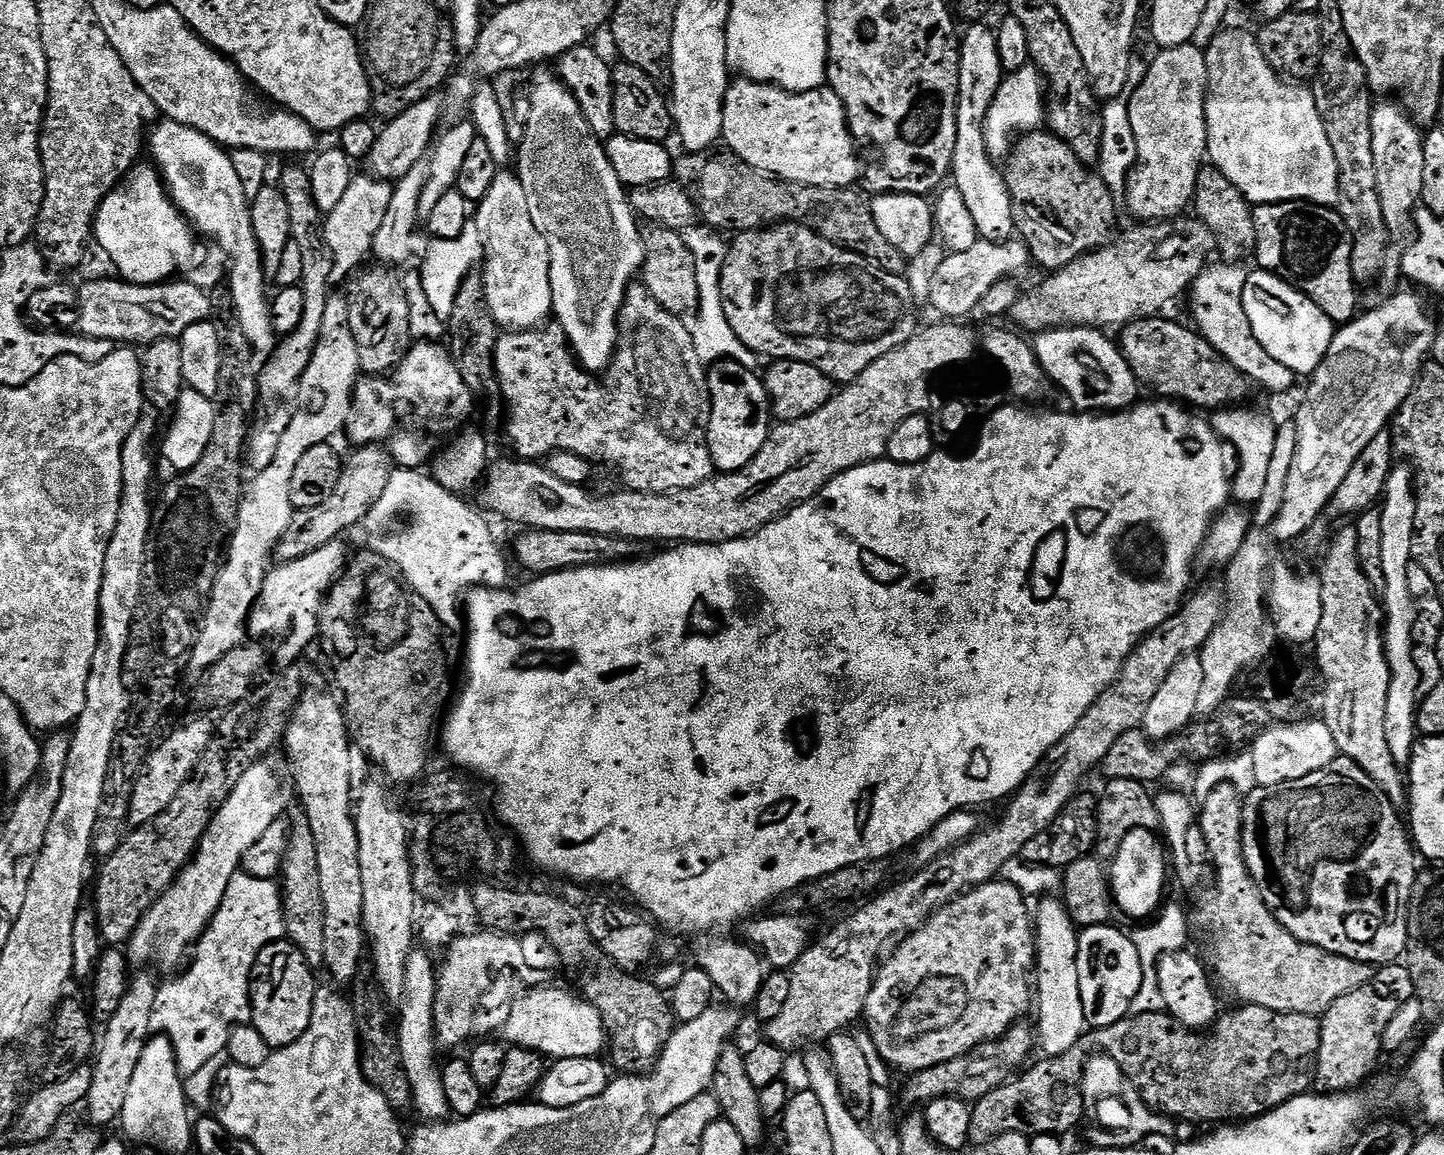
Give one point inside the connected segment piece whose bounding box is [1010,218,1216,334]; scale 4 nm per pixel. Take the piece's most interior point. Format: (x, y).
(1152, 266)

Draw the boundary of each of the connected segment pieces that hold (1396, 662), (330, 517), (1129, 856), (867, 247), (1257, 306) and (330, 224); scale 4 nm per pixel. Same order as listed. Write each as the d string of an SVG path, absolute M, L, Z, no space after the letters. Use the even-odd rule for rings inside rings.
M1400 462L1393 467L1384 487L1382 505L1382 570L1384 587L1382 607L1384 609L1384 653L1390 666L1390 690L1386 698L1386 743L1396 763L1404 766L1412 758L1412 747L1418 739L1416 713L1418 711L1418 691L1420 671L1412 653L1414 647L1414 627L1418 619L1416 603L1410 594L1410 566L1413 561L1411 543L1414 540L1416 510L1416 485L1414 473L1407 463Z
M379 444L360 446L355 451L352 457L347 457L344 473L338 482L338 490L334 490L332 497L320 508L305 508L293 515L290 526L274 553L280 564L306 558L306 554L314 554L314 550L340 540L343 532L350 531L359 520L367 518L372 507L375 509L379 505L390 482L390 474L394 471L392 453Z
M1148 828L1132 830L1119 844L1111 861L1112 868L1110 864L1110 887L1115 905L1132 918L1144 918L1140 920L1149 919L1163 903L1168 856L1155 836Z
M721 150L717 156L709 155L705 158L700 154L684 154L675 161L674 180L681 184L696 201L698 216L705 225L719 230L739 234L741 232L755 232L763 230L773 224L801 224L810 230L814 230L822 238L846 248L850 252L856 252L862 258L869 260L876 267L886 270L895 276L904 276L908 269L909 261L900 251L894 247L887 238L878 230L878 222L874 222L872 205L867 199L856 193L855 187L851 188L823 188L822 186L802 186L789 180L778 180L774 176L767 176L764 172L750 167L742 158L738 158L733 152Z
M1252 270L1246 278L1242 302L1246 318L1250 318L1250 330L1254 330L1254 338L1258 338L1262 350L1266 350L1274 362L1282 362L1282 366L1300 378L1311 377L1318 370L1330 350L1334 325L1318 305L1306 298L1306 294L1272 272Z
M371 174L353 175L342 202L334 206L332 212L327 213L324 222L324 237L332 255L332 284L342 283L364 259L369 259L374 234L382 226L386 212L390 210L393 185L387 180L377 180Z

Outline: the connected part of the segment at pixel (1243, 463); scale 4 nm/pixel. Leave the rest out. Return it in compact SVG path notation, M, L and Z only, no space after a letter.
M1229 406L1215 413L1210 423L1216 435L1225 445L1236 451L1240 459L1240 469L1235 469L1234 479L1230 484L1230 496L1237 505L1255 506L1262 498L1262 490L1266 487L1266 478L1270 474L1270 458L1274 455L1274 438L1277 425L1264 412L1255 412L1248 406Z

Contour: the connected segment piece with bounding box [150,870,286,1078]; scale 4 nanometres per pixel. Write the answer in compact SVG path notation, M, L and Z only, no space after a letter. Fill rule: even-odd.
M237 870L232 875L230 886L226 886L226 894L222 906L214 914L208 928L194 945L196 957L192 965L177 980L169 984L161 983L156 989L154 998L154 1014L150 1018L153 1033L166 1036L174 1046L176 1065L181 1077L187 1078L198 1074L210 1058L221 1055L227 1049L228 1039L232 1037L232 1029L244 1026L252 1018L252 972L256 968L256 959L266 946L276 940L285 939L284 902L282 888L275 879L263 880L254 878L249 872Z

